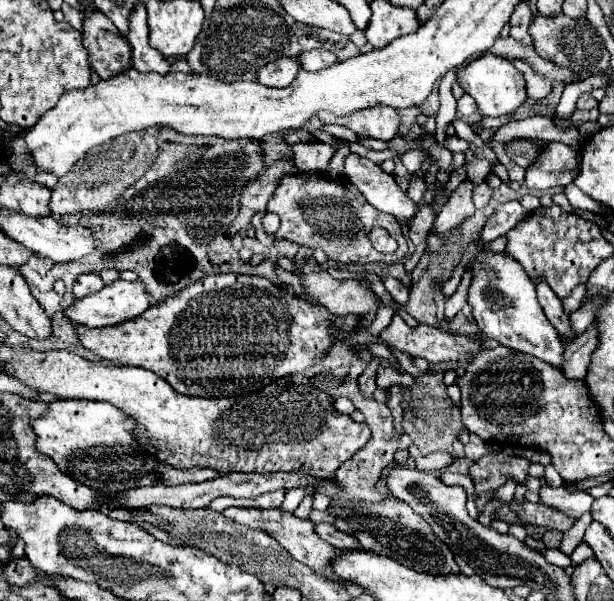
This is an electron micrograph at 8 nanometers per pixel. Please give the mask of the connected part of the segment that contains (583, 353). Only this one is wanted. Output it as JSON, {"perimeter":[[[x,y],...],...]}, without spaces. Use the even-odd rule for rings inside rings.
{"perimeter":[[[592,322],[590,328],[586,328],[578,336],[578,340],[574,340],[572,344],[566,346],[564,364],[562,364],[564,376],[586,380],[588,364],[592,360],[592,354],[596,350],[596,346],[598,346],[598,330],[596,330],[596,322]]]}

